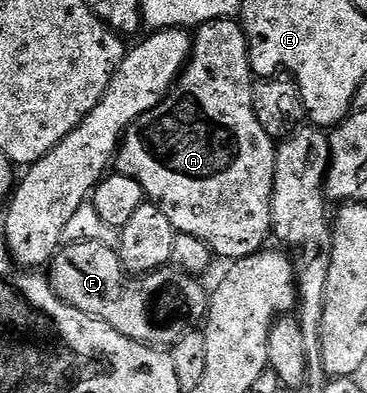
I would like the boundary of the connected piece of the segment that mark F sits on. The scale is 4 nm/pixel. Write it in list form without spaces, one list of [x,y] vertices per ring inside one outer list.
[[[77,240],[64,244],[51,258],[49,262],[51,289],[69,307],[113,327],[113,331],[117,331],[125,339],[152,347],[174,345],[206,318],[209,293],[206,288],[203,290],[195,282],[197,280],[192,274],[178,267],[164,267],[154,269],[152,273],[132,275],[124,269],[118,252],[109,246],[111,245],[101,241]]]

